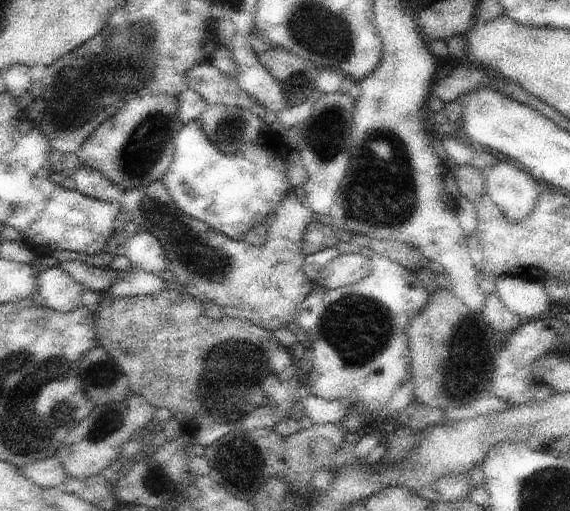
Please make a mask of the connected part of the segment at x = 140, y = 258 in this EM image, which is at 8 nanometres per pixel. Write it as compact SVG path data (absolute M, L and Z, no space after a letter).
M140 229L126 241L126 255L136 270L160 273L166 270L170 260L164 246L145 229Z

